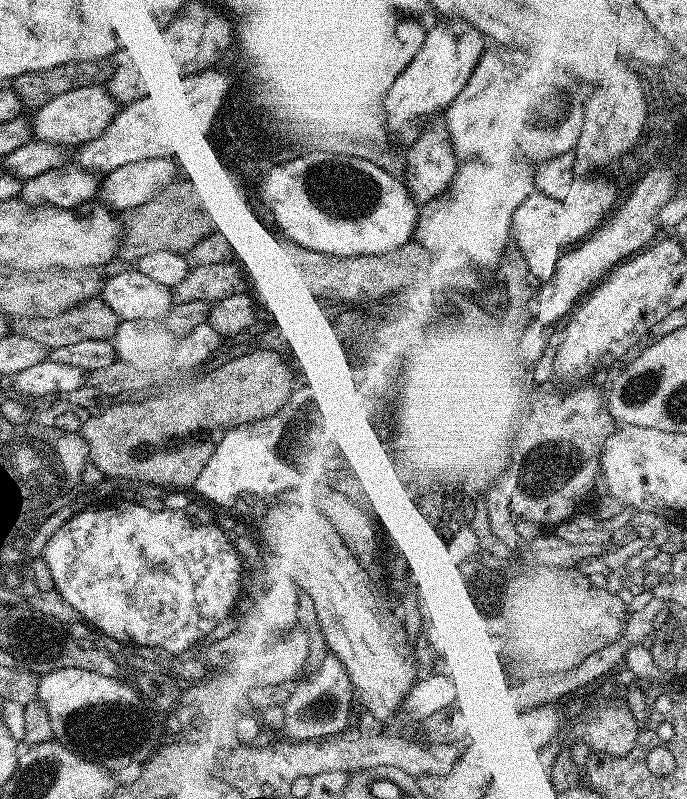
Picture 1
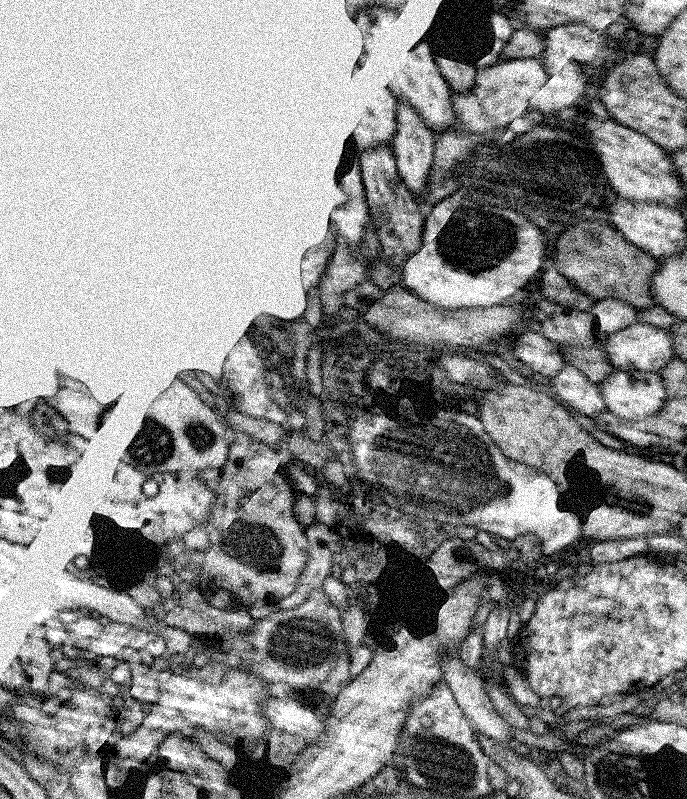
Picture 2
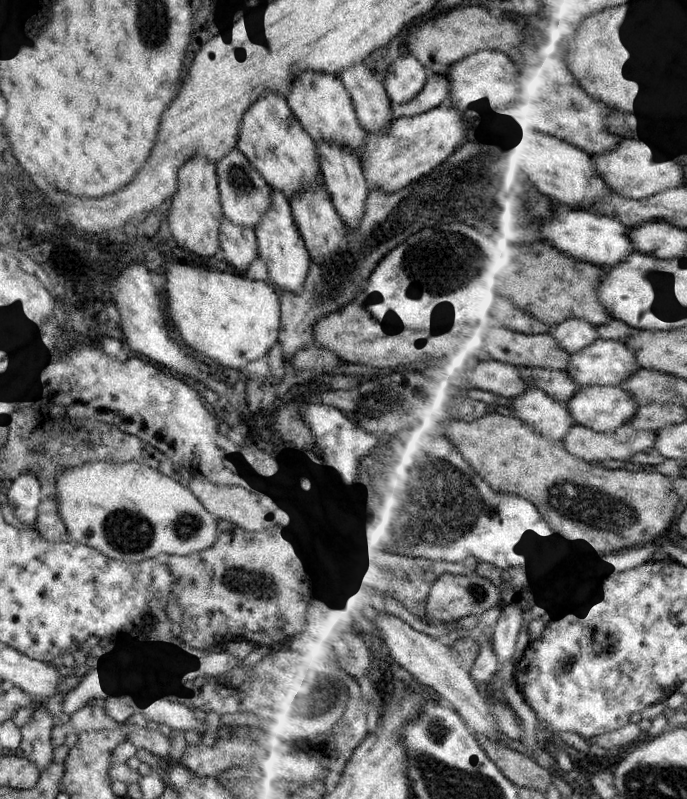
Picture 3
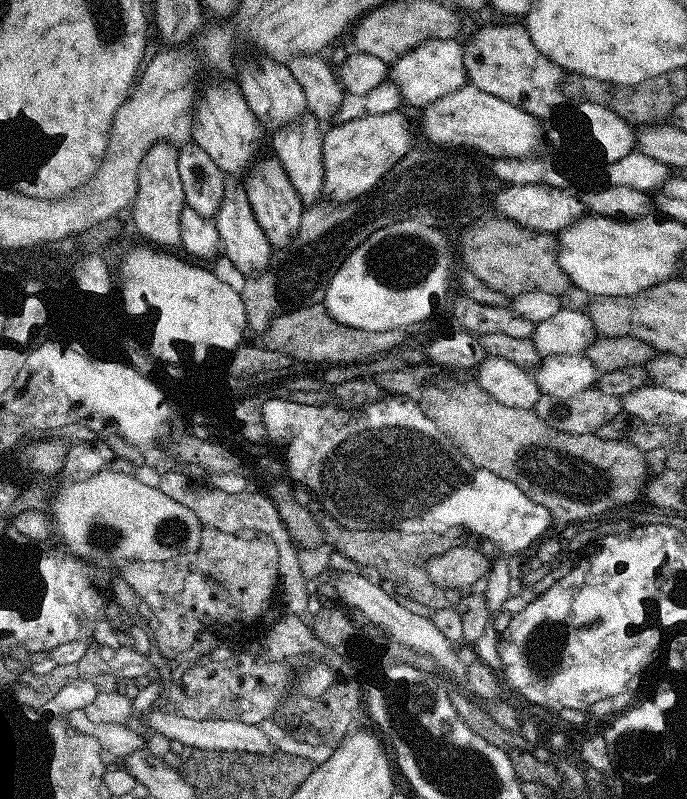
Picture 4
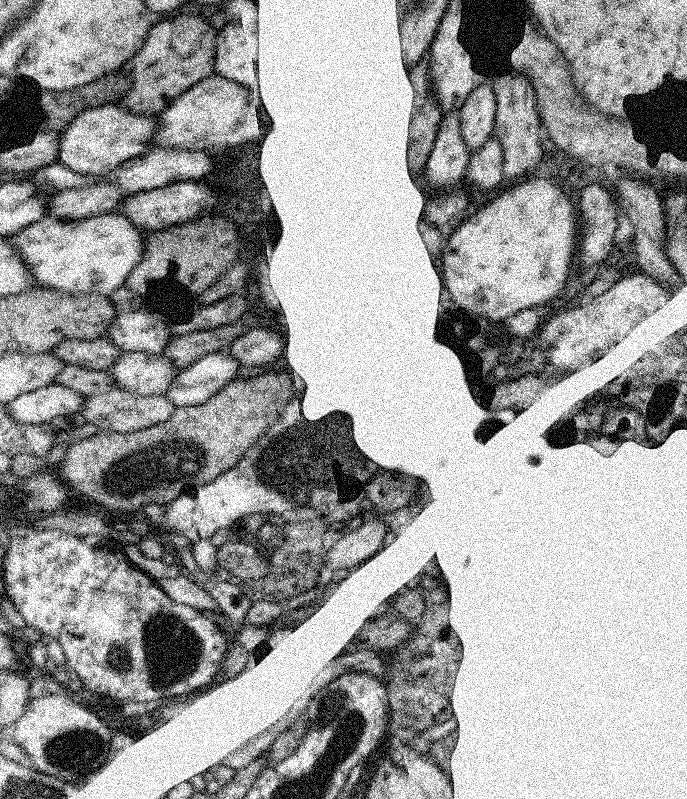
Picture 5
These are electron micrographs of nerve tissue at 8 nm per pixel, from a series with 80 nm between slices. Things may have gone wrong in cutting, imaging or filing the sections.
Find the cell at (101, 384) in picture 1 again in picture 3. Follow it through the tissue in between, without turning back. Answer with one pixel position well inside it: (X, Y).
(595, 448)

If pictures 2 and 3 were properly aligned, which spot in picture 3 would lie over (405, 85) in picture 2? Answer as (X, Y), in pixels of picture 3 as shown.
(336, 144)

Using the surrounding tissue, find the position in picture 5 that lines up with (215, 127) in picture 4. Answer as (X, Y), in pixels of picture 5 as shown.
(457, 77)

